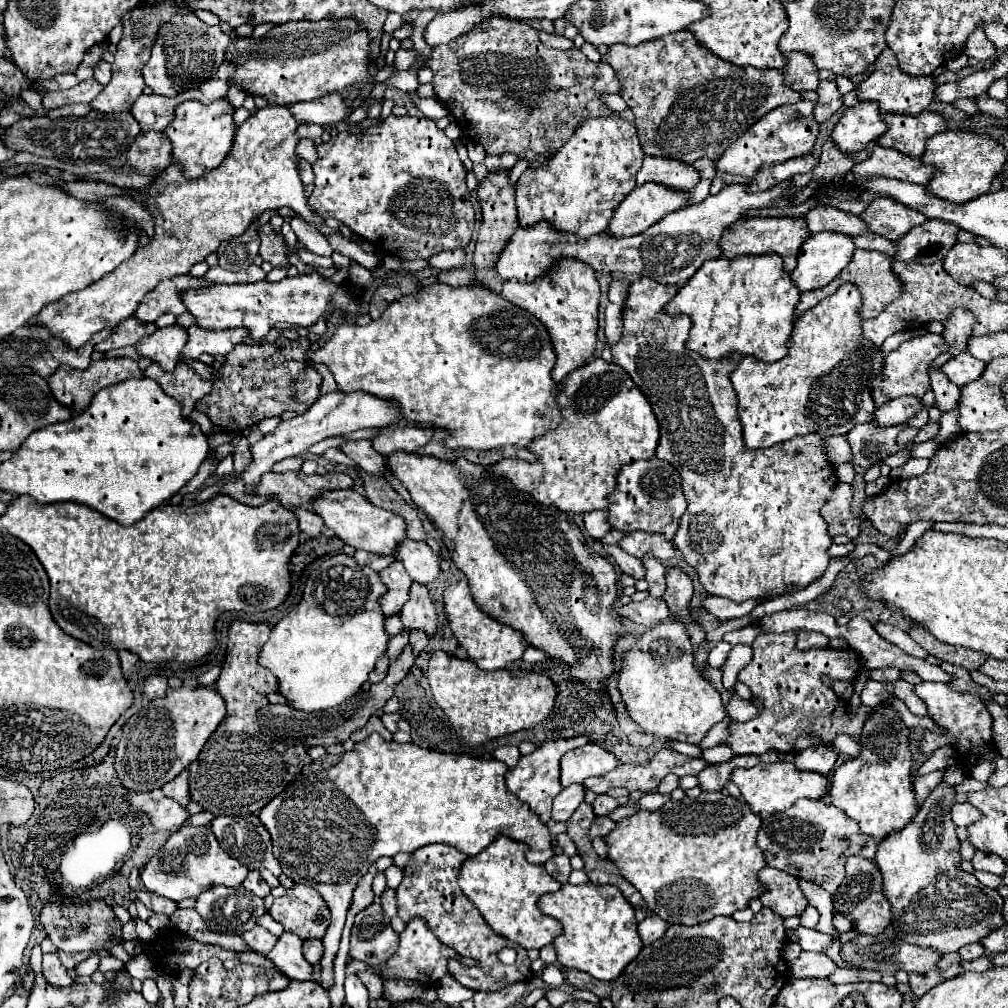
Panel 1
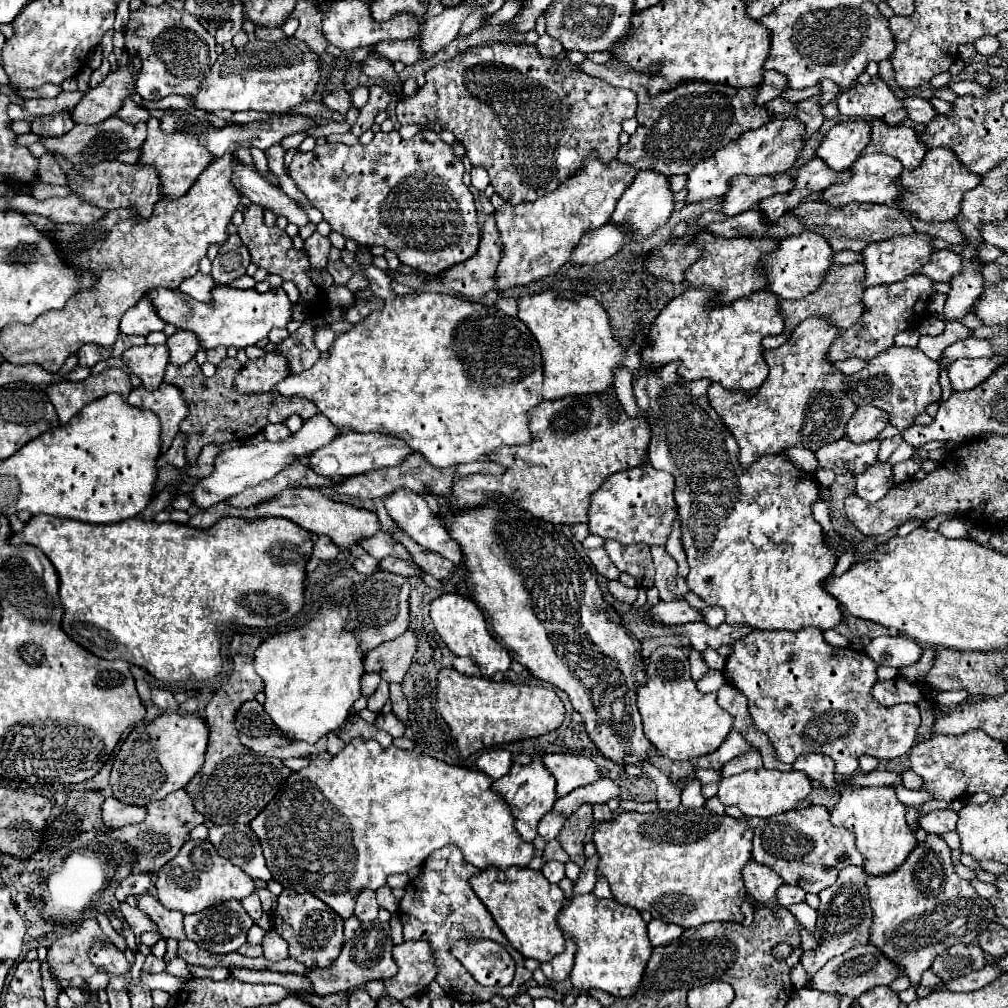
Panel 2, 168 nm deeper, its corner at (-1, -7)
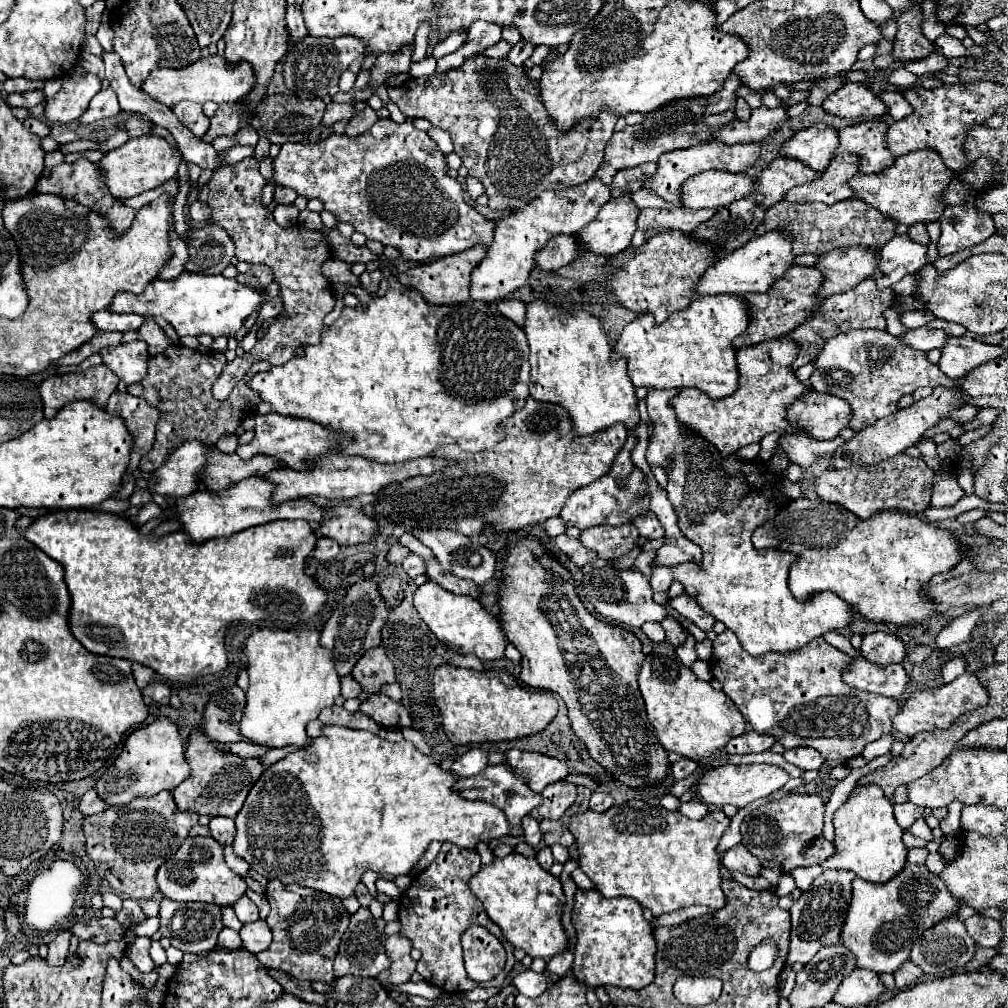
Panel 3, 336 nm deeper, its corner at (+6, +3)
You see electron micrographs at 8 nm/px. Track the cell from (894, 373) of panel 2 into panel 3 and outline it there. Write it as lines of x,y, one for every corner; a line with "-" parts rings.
858,329
826,339
822,351
814,357
810,385
814,391
842,397
850,403
850,429
862,431
874,421
894,413
898,399
914,393
918,387
938,387
944,381
942,371
926,359
926,353
904,347
888,331

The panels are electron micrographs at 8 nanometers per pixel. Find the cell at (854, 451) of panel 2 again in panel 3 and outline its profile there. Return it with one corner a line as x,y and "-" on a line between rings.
786,433
780,437
778,447
788,455
788,459
800,467
810,467
818,457
834,455
834,451
844,443
844,439
834,437
830,441
818,441
802,433

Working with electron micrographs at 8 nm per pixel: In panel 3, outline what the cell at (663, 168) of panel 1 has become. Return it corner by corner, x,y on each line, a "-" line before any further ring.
630,195
610,199
598,217
576,235
580,249
594,255
616,255
624,251
636,231
638,211

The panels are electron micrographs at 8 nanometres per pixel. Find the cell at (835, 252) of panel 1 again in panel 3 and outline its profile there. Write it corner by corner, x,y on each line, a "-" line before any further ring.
770,231
762,237
750,239
750,243
724,255
722,259
718,259
718,263
708,267
700,275
700,281
696,285
696,295
704,297
704,295
722,295
722,293
728,295
764,293
774,285
776,279
780,279
792,267
792,261
794,261
792,239
786,233
782,235
780,231

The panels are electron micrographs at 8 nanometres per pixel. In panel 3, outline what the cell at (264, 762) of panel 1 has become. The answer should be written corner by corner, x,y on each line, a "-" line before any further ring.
198,729
190,733
190,741
186,747
186,761
192,773
174,789
172,793
174,801
178,809
182,811
192,811
198,815
208,815
208,817
224,815
224,817
234,819
234,815
242,809
252,783
258,781
258,777
264,771
264,765
258,759
242,759
232,753
220,753
212,745
212,741
204,737

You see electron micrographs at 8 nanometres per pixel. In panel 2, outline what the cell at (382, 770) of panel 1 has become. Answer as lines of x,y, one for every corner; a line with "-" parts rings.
353,741
341,753
337,753
333,759
329,759
329,761
313,759
305,769
291,773
287,777
285,785
281,787
281,791
275,795
275,799
251,821
251,829
257,833
257,837
261,841
263,855
267,859
267,867
273,873
275,881
279,881
285,889
293,889
297,893
309,891
311,895
315,895
323,903
327,903
335,913
339,913
339,917
343,921
347,921
353,915
355,899
363,889
377,891
381,885
385,885
387,875
407,873
409,869
421,865
431,855
431,851
437,851
445,845
457,845
463,851
465,861
473,863
479,869
487,869
487,867
507,869
507,867
513,867
513,865
527,867
529,861
535,857
535,845
521,841
521,835
515,829
515,817
513,817
509,805
505,803
505,799
499,793
495,793
491,789
491,783
493,783
493,779
489,775
485,775
483,771
465,769
465,767
459,767
459,765
447,765
443,761
437,761
437,759
429,757
429,755
421,755
417,751
403,751
403,749
397,749
393,745
383,749
377,741
367,741
367,743
365,741

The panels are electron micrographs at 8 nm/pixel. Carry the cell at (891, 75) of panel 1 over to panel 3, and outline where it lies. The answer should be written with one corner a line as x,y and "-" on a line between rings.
844,83
838,91
830,93
824,103
824,111
830,115
862,121
866,117
876,119
886,113
886,105
862,83

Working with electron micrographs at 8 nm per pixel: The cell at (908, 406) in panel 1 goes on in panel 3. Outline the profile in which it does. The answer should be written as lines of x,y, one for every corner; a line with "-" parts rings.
808,391
804,397
800,397
798,401
794,401
790,405
786,419
788,419
792,429
804,431
806,435
810,435
814,439
834,439
838,435
838,431
848,427
850,405
844,399
838,399
834,395
826,395
826,393
818,393
818,391

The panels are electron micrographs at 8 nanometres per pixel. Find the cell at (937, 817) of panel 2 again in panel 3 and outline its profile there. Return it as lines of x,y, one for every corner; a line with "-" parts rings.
906,801
906,803
894,803
894,815
896,815
896,821
902,829
908,829
918,817
924,815
924,809

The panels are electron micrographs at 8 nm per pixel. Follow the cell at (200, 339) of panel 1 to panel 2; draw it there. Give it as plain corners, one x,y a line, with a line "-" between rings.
177,331
175,335
171,335
167,347
169,347
169,361
175,365
185,365
201,349
201,345
197,345
197,337
193,337
193,333
189,331

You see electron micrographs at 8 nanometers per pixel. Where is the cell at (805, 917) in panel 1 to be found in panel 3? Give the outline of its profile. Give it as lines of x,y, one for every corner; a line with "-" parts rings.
876,785
860,787
858,791
854,789
850,793
848,801
834,813
834,829
836,829
836,839
834,839
836,853
826,863
820,863
808,869
796,869
792,873
800,891
806,891
812,879
816,879
826,869
854,871
864,881
888,883
906,865
908,847
902,843
904,831
902,827
898,827
894,819
890,799
886,799
884,793

